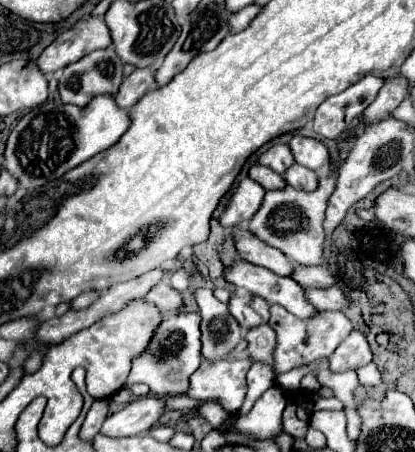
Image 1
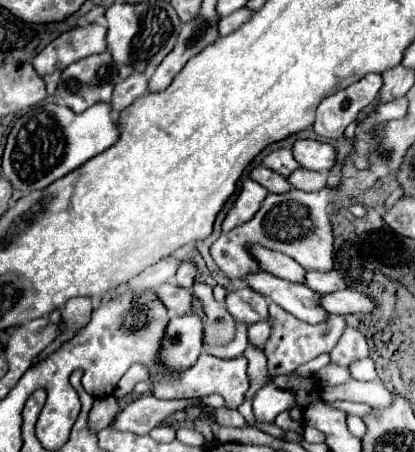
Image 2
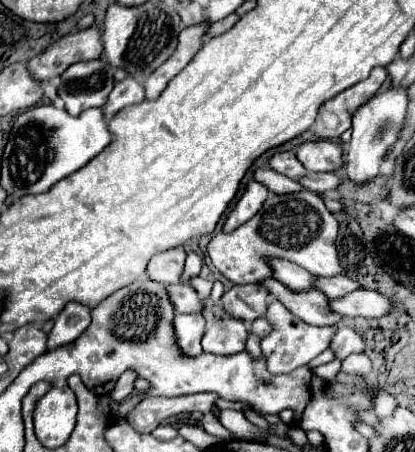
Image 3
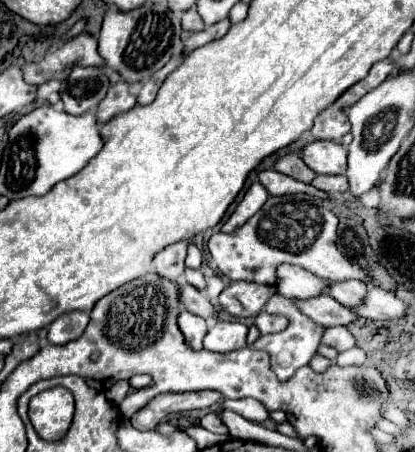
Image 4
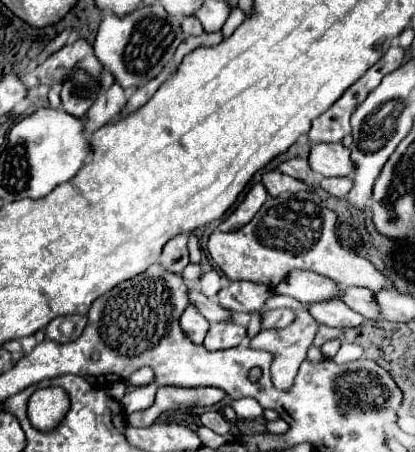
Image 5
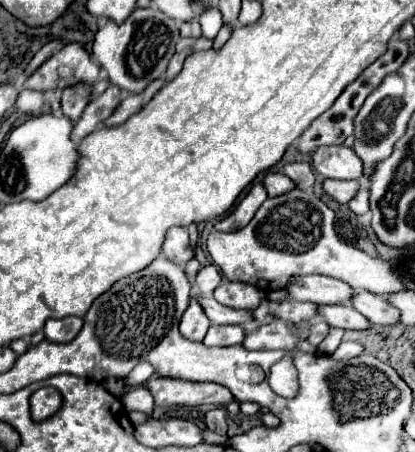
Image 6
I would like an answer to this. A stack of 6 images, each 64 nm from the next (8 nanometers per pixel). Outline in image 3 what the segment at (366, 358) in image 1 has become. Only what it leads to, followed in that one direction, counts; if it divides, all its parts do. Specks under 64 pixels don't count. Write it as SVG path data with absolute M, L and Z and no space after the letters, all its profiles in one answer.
M340 324L340 332L336 332L336 336L332 338L330 348L332 348L332 352L336 354L338 360L344 360L344 358L348 358L350 354L360 354L360 352L364 352L364 340L362 340L362 336L356 334L352 328Z

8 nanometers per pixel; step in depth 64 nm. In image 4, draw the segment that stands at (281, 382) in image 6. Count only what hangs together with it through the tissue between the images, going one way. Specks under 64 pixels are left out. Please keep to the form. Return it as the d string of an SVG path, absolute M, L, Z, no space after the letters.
M278 292L268 300L268 304L264 306L264 310L286 316L286 318L288 318L288 326L286 326L282 332L268 334L268 336L260 336L260 338L254 342L254 348L268 352L270 358L272 358L272 372L274 372L280 380L288 380L300 366L308 364L308 362L312 360L312 356L318 352L320 342L322 342L322 336L324 336L324 328L318 326L318 324L314 324L312 320L308 320L302 312L298 312L298 308L296 308L294 304L290 304L288 298L280 296Z

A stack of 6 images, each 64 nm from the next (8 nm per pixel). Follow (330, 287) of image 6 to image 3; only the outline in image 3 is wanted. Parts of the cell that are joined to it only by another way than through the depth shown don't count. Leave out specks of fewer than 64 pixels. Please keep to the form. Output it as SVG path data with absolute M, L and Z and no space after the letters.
M270 258L268 260L270 268L272 268L272 276L276 280L280 280L282 284L288 284L288 288L292 290L304 290L304 288L312 288L312 280L314 276L310 272L306 272L304 268L300 268L298 264L284 260L284 258Z

